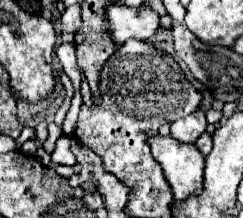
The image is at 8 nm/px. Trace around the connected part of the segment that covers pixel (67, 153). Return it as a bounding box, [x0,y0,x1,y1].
[51,135,76,166]

